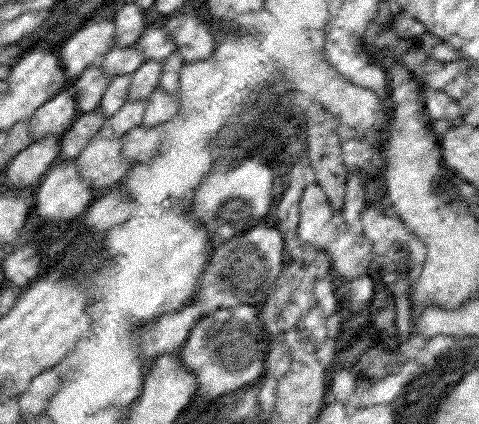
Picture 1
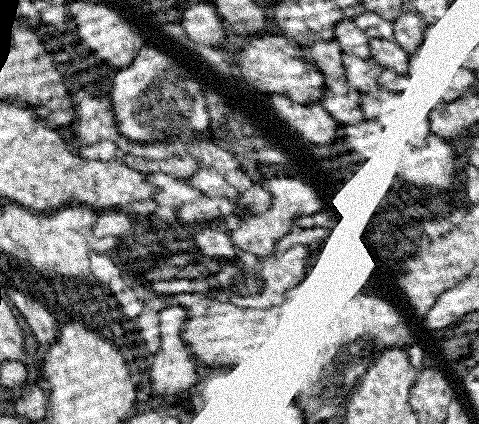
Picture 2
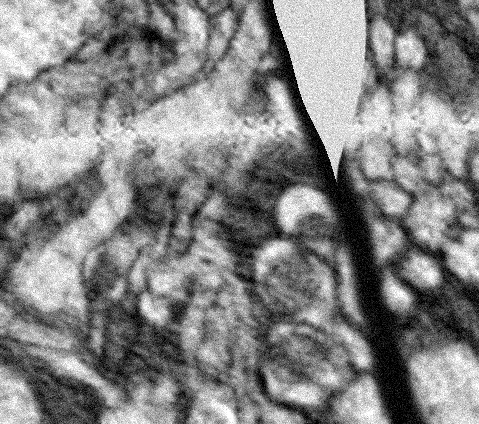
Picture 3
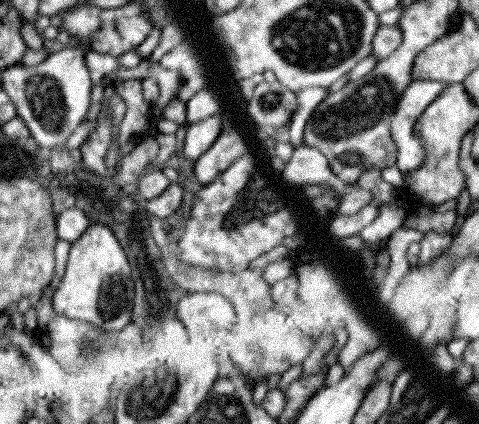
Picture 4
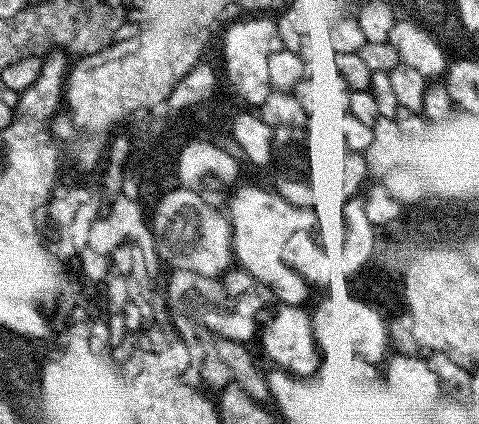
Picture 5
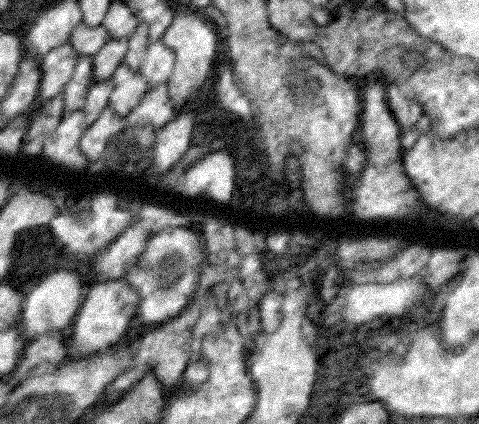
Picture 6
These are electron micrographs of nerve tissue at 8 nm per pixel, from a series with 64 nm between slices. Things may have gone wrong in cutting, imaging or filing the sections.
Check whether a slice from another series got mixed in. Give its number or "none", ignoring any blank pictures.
4

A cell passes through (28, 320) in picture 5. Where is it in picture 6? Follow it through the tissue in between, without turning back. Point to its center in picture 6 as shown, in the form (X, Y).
(360, 304)

